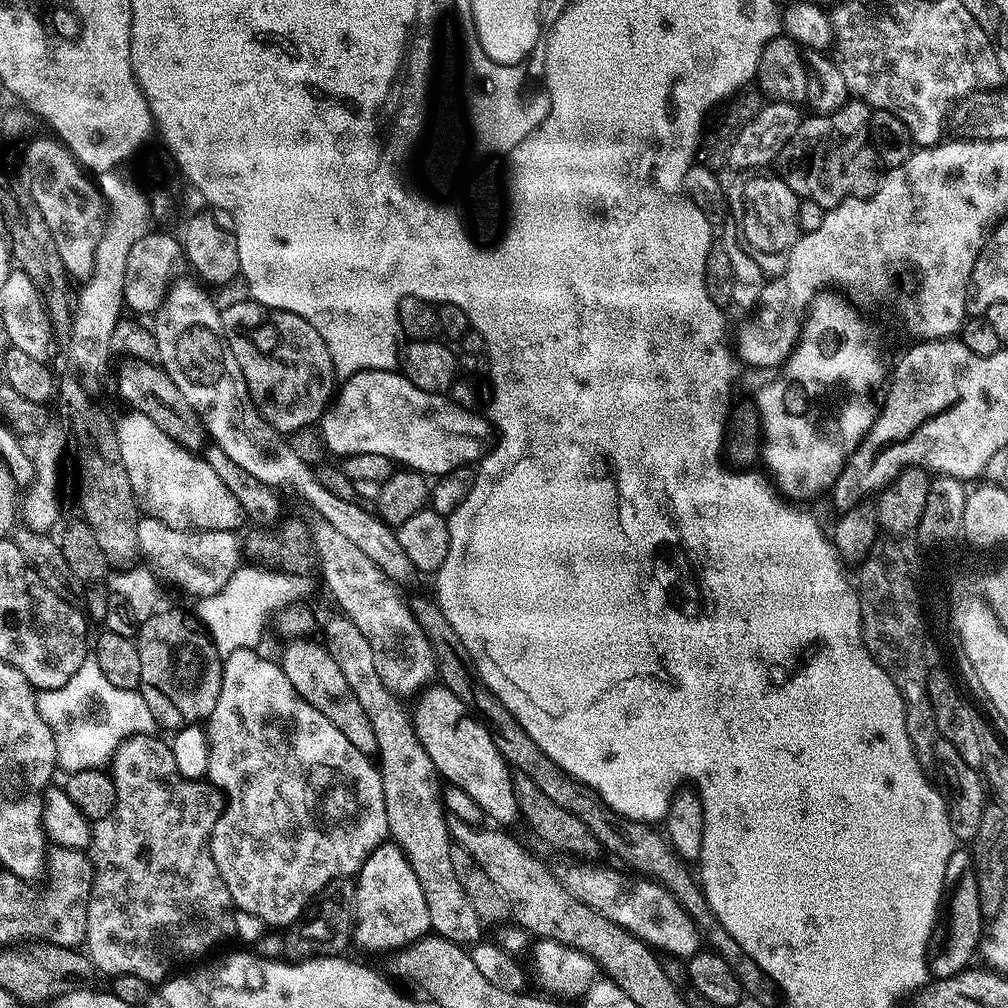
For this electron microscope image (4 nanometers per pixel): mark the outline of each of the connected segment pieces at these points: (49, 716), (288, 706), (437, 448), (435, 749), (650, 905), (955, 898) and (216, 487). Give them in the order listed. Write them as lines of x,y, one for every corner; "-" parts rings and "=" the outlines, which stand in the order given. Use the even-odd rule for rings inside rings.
89,658
82,662
82,666
66,682
66,686
58,686
49,692
41,691
36,697
38,710
50,726
54,734
54,746
56,747
57,765
65,773
86,770
87,768
104,768
111,761
121,743
129,740
133,736
146,736
157,731
156,719
150,714
150,706
140,697
139,691
122,690
114,686
114,682
106,679
106,674
102,674
102,666
94,658
=
253,649
235,650
234,653
222,660
222,686
218,694
218,702
206,721
208,734
208,771
207,783
219,790
224,798
224,808
220,811
218,822
214,822
212,831
212,857
218,866
218,874
222,874
222,882
226,882
226,890
230,890
230,898
233,905
241,912
258,914
258,918
264,920
268,926
287,926
295,924
305,915
304,907
311,905
331,880
337,880
343,876
352,878
359,873
364,865
364,859
389,839
388,823
386,822
386,802
382,790
382,778
379,767
370,761
369,753
358,750
346,739
346,734
326,718
310,702
306,702
290,686
290,678
280,669
275,659
267,660
259,656
260,652
=
370,370
347,377
339,385
334,403
319,421
318,431
323,437
325,449
331,455
333,452
339,458
349,458
358,454
380,454
382,458
390,458
405,469
423,472
429,478
439,478
456,468
475,465
484,455
484,439
490,433
490,426
483,415
480,417
476,414
453,404
447,395
418,390
418,386
410,383
399,371
=
428,686
423,689
415,697
416,709
411,709
410,719
413,728
416,730
416,737
421,746
426,750
426,754
430,758
430,762
434,762
437,773
448,784
458,786
462,790
466,790
466,794
470,794
470,798
474,798
474,802
478,802
478,806
483,810
485,817
489,821
495,822
500,826
508,826
512,819
517,819
518,809
516,807
516,799
514,798
514,790
512,789
512,772
510,765
505,760
504,755
498,750
496,741
492,739
490,733
480,725
479,720
471,714
464,714
460,720
460,712
462,713
462,705
460,699
443,686
=
560,858
560,861
556,865
551,865
552,875
555,876
556,881
560,883
567,890
571,896
574,897
578,902
582,902
586,906
590,906
590,910
594,910
598,914
602,914
602,918
608,918
610,922
617,924
623,932
628,932
630,935
636,937
638,940
643,940
649,948
655,950
657,953
665,954
669,952
672,956
681,956
681,958
687,958
693,956
696,952
701,951
702,948
702,937
696,930
696,924
680,909
680,904
677,903
675,898
671,896
660,884
655,884
653,880
646,880
643,878
637,878
635,875
629,874
627,871
621,870
619,867
616,868
603,868
600,864
587,864
587,859
584,858
=
953,851
946,866
947,883
952,892
952,901
947,901
946,911
942,916
942,932
944,928
944,949
933,955
930,960
930,972
933,977
943,978
956,976
965,971
973,963
972,955
977,955
986,921
980,903
978,902
978,882
975,880
975,870
970,866
970,856
967,851
=
130,414
116,424
122,462
143,511
166,526
183,532
239,529
242,513
238,499
214,474
203,455
184,449
162,432
150,418

